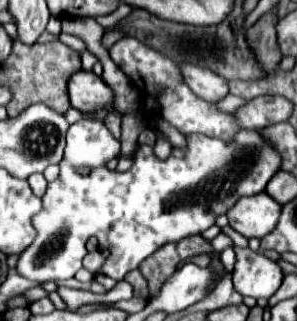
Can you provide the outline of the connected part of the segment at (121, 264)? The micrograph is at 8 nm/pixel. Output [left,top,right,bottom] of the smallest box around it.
[16,118,280,284]

